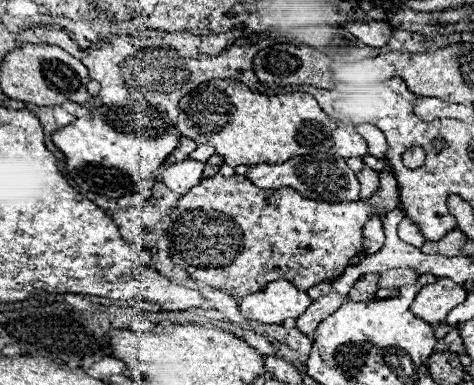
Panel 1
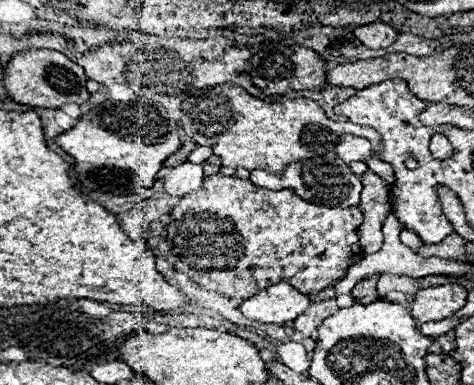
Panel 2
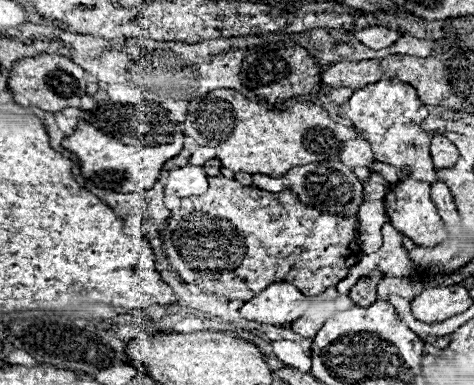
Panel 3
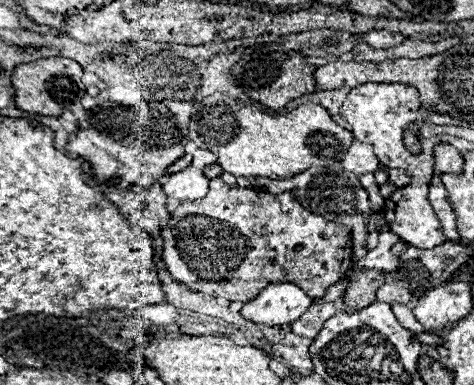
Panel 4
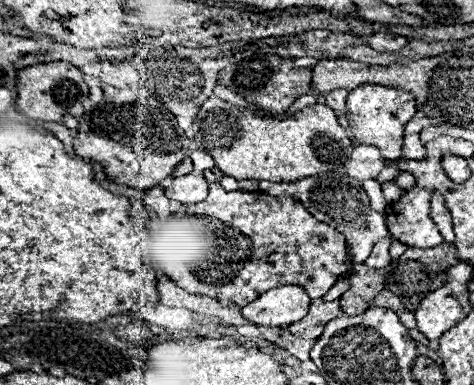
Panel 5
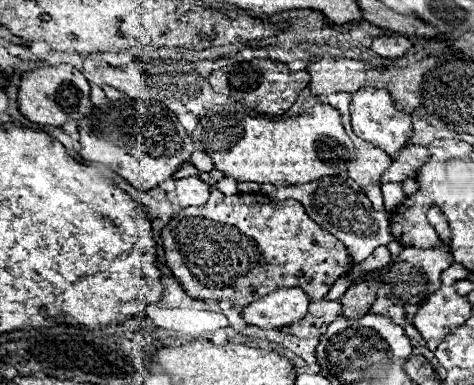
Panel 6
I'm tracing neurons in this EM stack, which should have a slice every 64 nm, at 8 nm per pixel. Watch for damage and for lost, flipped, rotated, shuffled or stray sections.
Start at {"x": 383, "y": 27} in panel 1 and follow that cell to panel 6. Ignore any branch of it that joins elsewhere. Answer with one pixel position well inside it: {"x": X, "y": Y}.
{"x": 393, "y": 47}

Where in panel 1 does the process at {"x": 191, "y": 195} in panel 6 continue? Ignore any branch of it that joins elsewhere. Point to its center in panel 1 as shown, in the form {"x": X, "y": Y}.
{"x": 180, "y": 178}

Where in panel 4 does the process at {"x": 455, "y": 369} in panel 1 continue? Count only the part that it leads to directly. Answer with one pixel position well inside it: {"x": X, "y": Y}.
{"x": 434, "y": 373}

